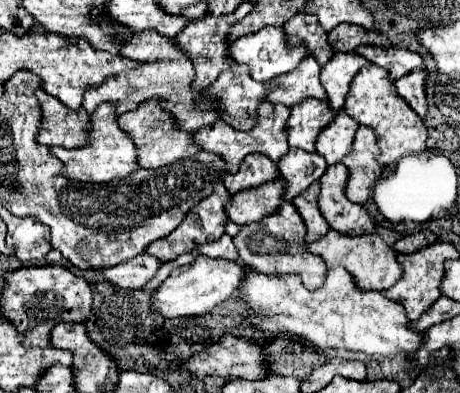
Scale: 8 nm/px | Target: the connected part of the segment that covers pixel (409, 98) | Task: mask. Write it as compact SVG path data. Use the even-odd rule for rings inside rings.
M413 69L411 73L403 75L401 79L395 79L397 95L419 115L427 115L427 99L425 99L425 71Z

